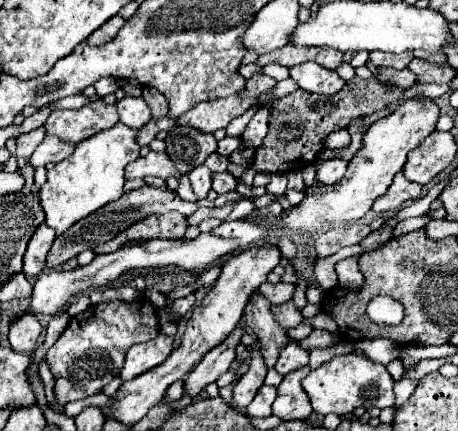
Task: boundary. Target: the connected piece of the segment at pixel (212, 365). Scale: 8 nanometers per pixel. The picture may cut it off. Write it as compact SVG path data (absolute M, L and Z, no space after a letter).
M238 324L234 328L234 332L230 332L230 336L222 344L218 344L216 348L212 348L198 362L198 366L186 376L186 382L184 382L186 394L198 396L210 382L216 382L218 376L224 374L230 368L230 364L236 358L236 346L240 344L242 336L244 336L244 326Z

